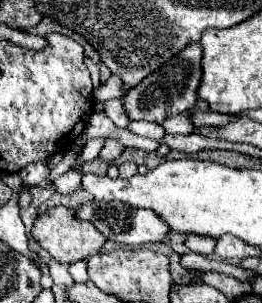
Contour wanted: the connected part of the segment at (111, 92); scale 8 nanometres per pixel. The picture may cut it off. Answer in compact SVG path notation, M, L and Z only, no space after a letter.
M111 74L109 80L107 80L101 88L95 88L95 96L101 98L101 100L109 100L109 98L123 100L123 98L125 98L125 88L123 88L123 80L121 80L121 76Z

